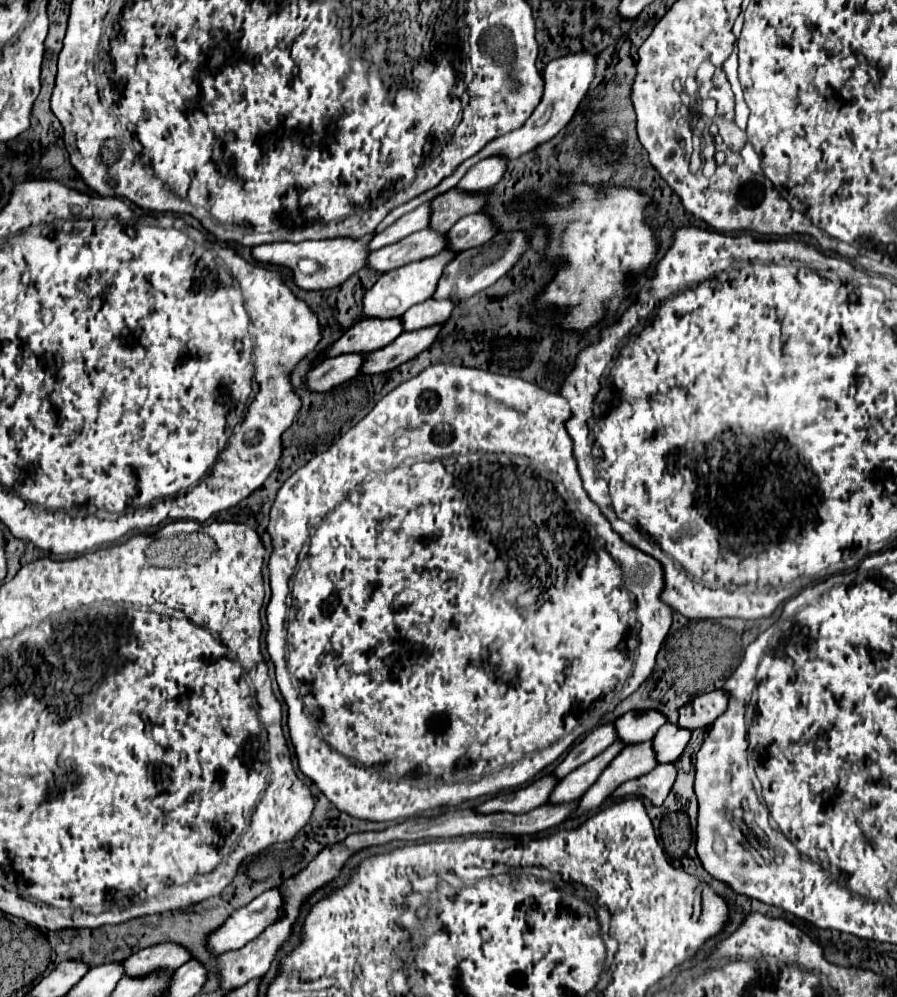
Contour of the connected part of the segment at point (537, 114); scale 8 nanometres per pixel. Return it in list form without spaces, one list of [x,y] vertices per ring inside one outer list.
[[[575,52],[575,54],[567,54],[567,56],[561,56],[561,58],[551,60],[551,62],[545,66],[545,74],[543,74],[543,80],[545,80],[543,98],[541,98],[539,106],[535,108],[535,112],[531,114],[531,118],[525,122],[525,126],[513,130],[513,134],[505,134],[505,136],[501,136],[501,138],[495,138],[493,142],[489,142],[489,146],[485,146],[483,150],[479,150],[473,158],[467,158],[467,160],[463,162],[463,166],[455,170],[455,174],[451,174],[449,178],[443,178],[433,190],[429,190],[429,192],[425,192],[425,194],[421,194],[421,196],[409,200],[407,204],[403,204],[403,206],[391,210],[391,212],[383,218],[383,222],[377,226],[377,232],[381,232],[381,230],[385,230],[387,226],[391,226],[395,220],[399,220],[403,214],[415,210],[419,204],[423,204],[423,202],[427,202],[427,200],[431,200],[431,198],[435,198],[435,196],[439,196],[439,194],[451,190],[453,186],[457,186],[457,182],[463,178],[463,174],[465,174],[473,164],[477,164],[479,160],[483,160],[483,158],[487,158],[487,156],[493,156],[493,154],[507,154],[507,158],[519,158],[521,154],[533,150],[535,146],[539,146],[539,144],[551,140],[559,130],[563,130],[563,128],[571,122],[571,118],[573,118],[573,114],[577,112],[579,104],[581,104],[583,98],[587,96],[587,90],[589,90],[593,78],[595,78],[595,66],[597,66],[597,56],[591,54],[591,52]]]

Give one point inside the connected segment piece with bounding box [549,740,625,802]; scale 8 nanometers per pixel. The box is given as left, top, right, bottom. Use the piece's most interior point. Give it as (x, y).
(575, 783)

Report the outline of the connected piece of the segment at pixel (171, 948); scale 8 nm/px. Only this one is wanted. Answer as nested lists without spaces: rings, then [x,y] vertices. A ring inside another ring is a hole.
[[[157,944],[143,948],[129,956],[125,962],[125,976],[133,974],[133,978],[141,978],[141,974],[153,974],[153,970],[171,970],[175,972],[181,964],[189,960],[189,952],[179,944]]]

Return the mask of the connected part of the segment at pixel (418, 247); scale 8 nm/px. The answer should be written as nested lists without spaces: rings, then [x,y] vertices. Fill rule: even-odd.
[[[419,230],[407,238],[403,238],[397,244],[385,246],[381,250],[375,250],[369,254],[369,268],[375,268],[379,272],[389,272],[399,266],[405,266],[415,260],[431,258],[439,254],[445,248],[445,234],[437,234],[435,230]]]

